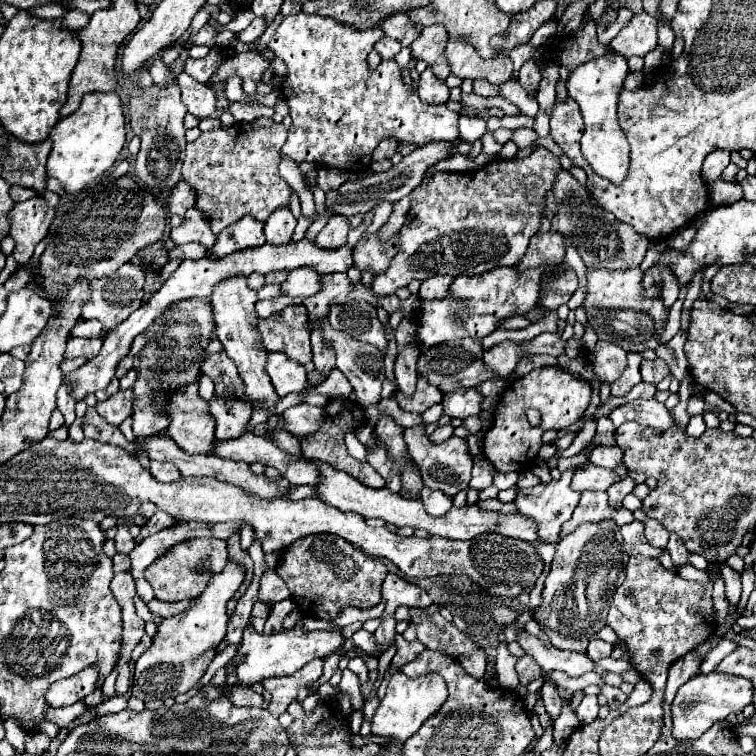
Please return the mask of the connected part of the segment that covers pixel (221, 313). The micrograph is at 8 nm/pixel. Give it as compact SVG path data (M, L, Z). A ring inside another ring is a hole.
M245 276L229 278L221 282L221 286L215 286L211 294L211 304L215 310L215 322L217 322L217 338L223 344L225 354L237 364L239 376L245 384L245 398L253 406L253 410L269 410L279 402L279 396L269 380L269 374L265 372L265 354L267 350L261 350L261 340L257 338L257 332L253 326L257 324L255 304L257 294L247 286Z

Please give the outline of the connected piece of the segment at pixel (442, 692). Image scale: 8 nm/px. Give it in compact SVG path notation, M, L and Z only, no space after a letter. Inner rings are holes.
M391 668L391 682L387 686L387 694L381 700L379 708L373 714L371 720L371 734L381 738L391 738L395 744L403 744L409 736L413 736L421 724L439 710L441 702L447 698L447 686L445 680L439 674L421 676L421 678L407 678L399 670Z

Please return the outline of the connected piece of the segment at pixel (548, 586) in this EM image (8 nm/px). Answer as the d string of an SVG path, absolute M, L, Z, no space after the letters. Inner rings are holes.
M613 520L597 524L581 524L575 532L565 536L557 546L551 562L551 572L545 580L541 606L533 612L533 620L541 628L559 632L563 638L589 640L605 626L605 610L609 598L625 578L625 562L629 556L621 546L621 532Z

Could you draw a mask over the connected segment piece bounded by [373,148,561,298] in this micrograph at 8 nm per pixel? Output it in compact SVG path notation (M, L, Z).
M535 148L527 158L497 158L481 170L471 172L437 172L427 184L413 190L413 202L407 220L401 228L401 246L389 270L373 278L373 292L379 298L395 294L397 288L407 286L411 280L427 280L435 274L481 274L499 266L517 266L525 256L529 238L537 234L543 214L545 192L553 184L553 174L559 170L559 158L547 148Z

